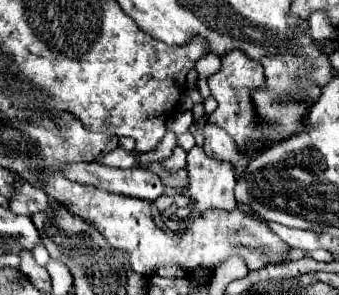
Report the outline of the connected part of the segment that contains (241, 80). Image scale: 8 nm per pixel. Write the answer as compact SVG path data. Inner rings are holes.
M232 49L230 53L226 53L226 57L222 57L222 69L208 77L208 85L210 85L212 97L218 101L216 111L208 115L208 123L224 129L226 133L230 133L230 137L234 137L234 141L240 149L244 149L250 157L256 157L264 147L268 147L266 145L268 131L276 129L274 123L264 123L262 125L262 121L256 115L254 103L252 103L254 89L264 85L262 65L258 65L258 61L250 61L246 57L246 53L242 53L240 49ZM254 141L258 143L258 147L248 147L248 143L254 143Z

